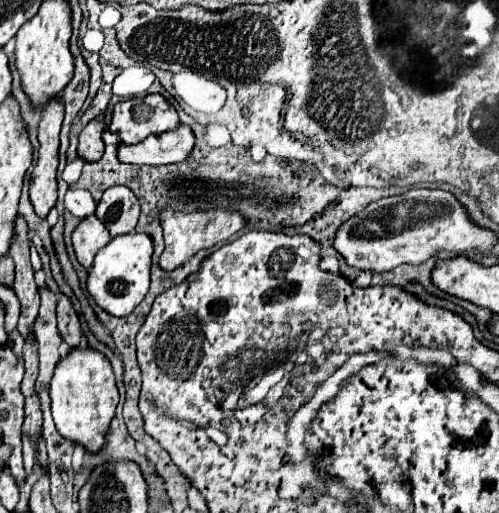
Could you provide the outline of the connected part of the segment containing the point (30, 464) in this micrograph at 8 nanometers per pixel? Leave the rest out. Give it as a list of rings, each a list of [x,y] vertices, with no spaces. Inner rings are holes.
[[[23,433],[23,461],[26,477],[28,477],[33,471],[35,456],[36,454],[33,445],[31,445],[31,439],[27,437],[27,433]]]

